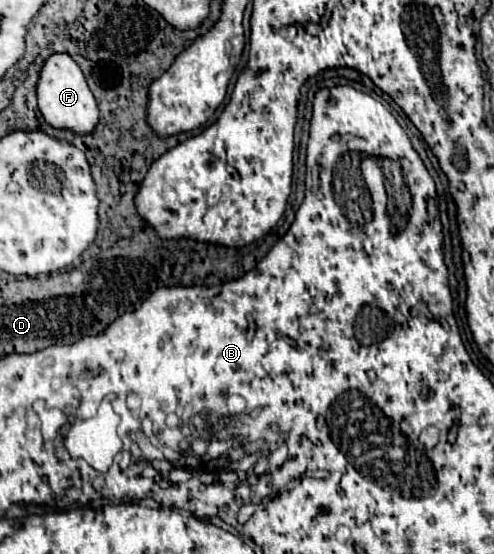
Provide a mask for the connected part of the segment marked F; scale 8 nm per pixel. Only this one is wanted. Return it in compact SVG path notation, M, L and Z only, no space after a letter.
M66 53L52 55L42 67L36 89L38 89L38 109L48 125L52 125L54 129L68 129L80 137L92 135L96 131L96 125L98 125L96 97L92 95L84 79L84 73L80 71L80 67L74 63L70 55Z

